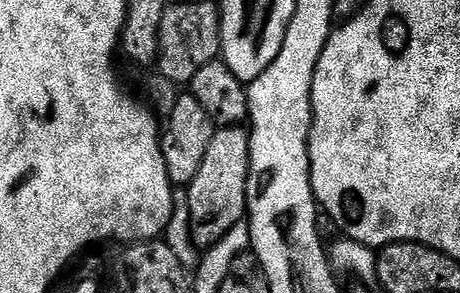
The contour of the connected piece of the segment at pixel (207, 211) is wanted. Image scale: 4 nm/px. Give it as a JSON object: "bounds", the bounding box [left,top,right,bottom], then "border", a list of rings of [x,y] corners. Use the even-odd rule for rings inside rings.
{"bounds":[186,126,248,250],"border":[[[223,126],[213,134],[209,148],[205,150],[205,158],[201,161],[201,168],[193,182],[186,185],[188,196],[189,230],[191,241],[199,250],[212,248],[215,243],[227,233],[234,224],[240,223],[245,216],[247,198],[247,137],[248,129],[243,126]]]}

